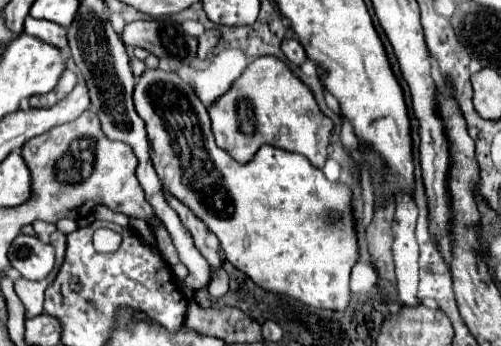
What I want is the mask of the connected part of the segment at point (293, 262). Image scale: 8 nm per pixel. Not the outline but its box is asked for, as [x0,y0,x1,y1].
[133,69,359,311]

